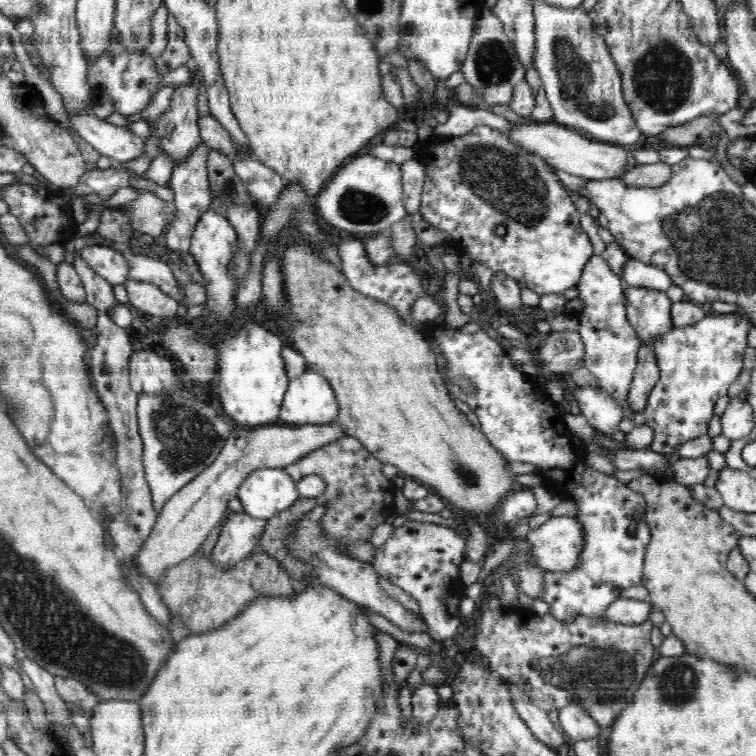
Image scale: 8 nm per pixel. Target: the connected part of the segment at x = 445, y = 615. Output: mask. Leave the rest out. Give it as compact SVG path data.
M408 520L394 529L381 549L375 550L371 564L374 570L418 601L418 614L422 616L435 642L452 638L462 620L458 606L466 596L466 586L460 576L461 564L467 558L464 553L466 541L456 530L446 525Z

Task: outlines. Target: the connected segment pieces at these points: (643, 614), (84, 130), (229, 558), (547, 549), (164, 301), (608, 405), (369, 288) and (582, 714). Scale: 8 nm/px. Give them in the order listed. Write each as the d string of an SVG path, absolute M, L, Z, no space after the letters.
M620 597L606 608L604 620L620 624L640 624L650 618L652 605L647 600L634 600L634 598Z
M92 103L84 112L67 112L73 130L101 155L128 161L144 154L144 140L130 129L108 123L92 112Z
M229 510L223 517L221 532L212 551L212 561L229 569L246 555L257 550L268 519Z
M570 516L551 517L536 529L530 529L527 541L531 546L529 557L538 568L546 571L571 571L578 563L584 544L583 526L578 519Z
M127 279L124 282L128 306L136 307L152 316L161 316L170 321L178 320L178 301L168 297L164 291L150 282Z
M578 386L572 395L580 406L581 414L596 432L610 436L618 430L618 424L624 418L622 408L604 390Z
M354 234L351 237L344 238L336 245L338 254L340 255L344 276L348 279L348 283L352 285L352 289L362 293L364 296L372 297L390 307L396 309L396 313L408 323L412 325L416 331L419 330L419 323L416 322L411 315L410 307L415 300L428 294L422 287L421 278L415 273L412 266L404 260L396 259L390 264L378 266L374 265L368 259L368 253L364 249L363 241L356 239Z
M570 703L559 709L560 724L569 742L600 735L601 726L579 704Z

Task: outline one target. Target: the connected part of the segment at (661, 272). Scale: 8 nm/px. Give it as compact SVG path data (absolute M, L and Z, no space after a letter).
M630 258L623 268L623 280L630 286L646 287L662 292L673 285L664 267L647 265L644 261Z

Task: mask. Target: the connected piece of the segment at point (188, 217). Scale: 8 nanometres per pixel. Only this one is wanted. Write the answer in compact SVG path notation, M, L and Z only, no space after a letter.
M200 142L198 148L184 160L180 162L178 166L174 167L174 171L169 182L169 185L174 192L175 215L173 221L169 224L168 230L164 235L166 247L173 252L181 254L183 263L190 266L192 269L196 267L194 264L195 258L190 255L190 246L192 233L194 232L200 216L211 207L211 190L209 187L207 156L211 148L207 146L205 142Z

